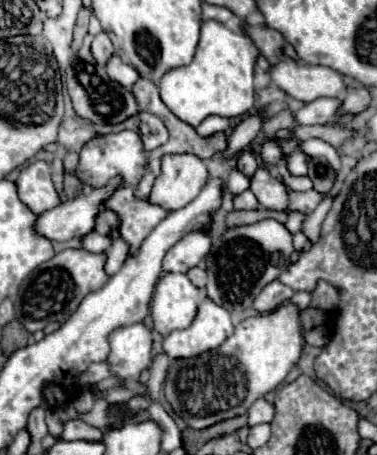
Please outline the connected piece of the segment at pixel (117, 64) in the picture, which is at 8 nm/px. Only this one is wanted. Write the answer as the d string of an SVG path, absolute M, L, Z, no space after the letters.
M112 56L106 64L106 72L110 76L110 80L116 80L118 84L122 84L124 88L132 90L132 86L136 84L136 80L140 78L140 74L136 72L136 68L124 64L118 56Z

